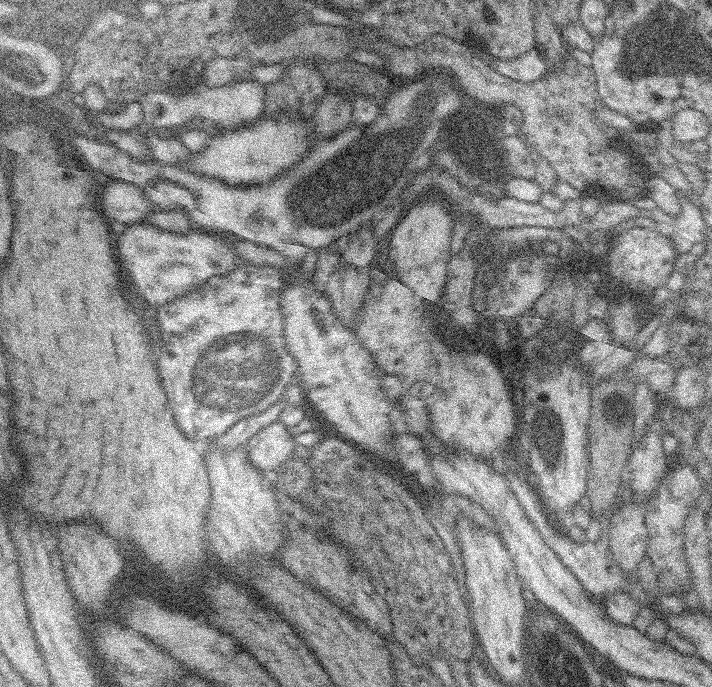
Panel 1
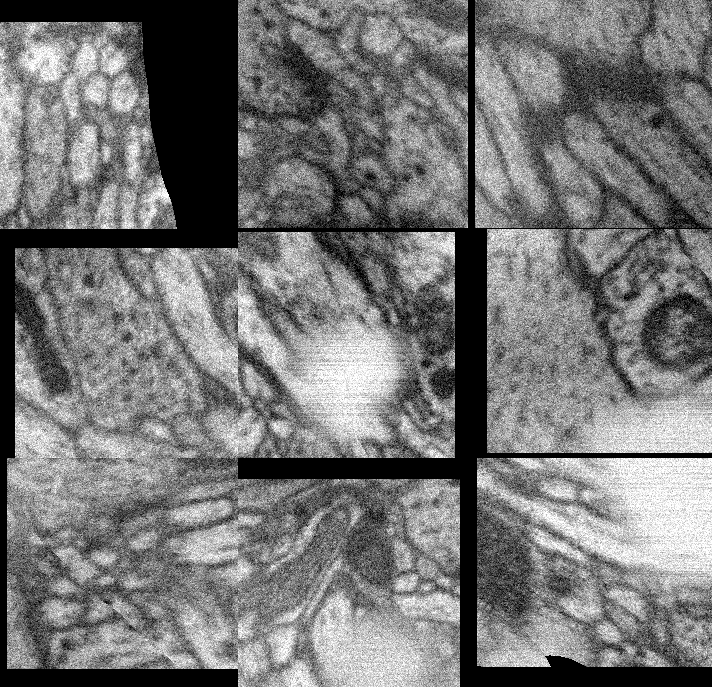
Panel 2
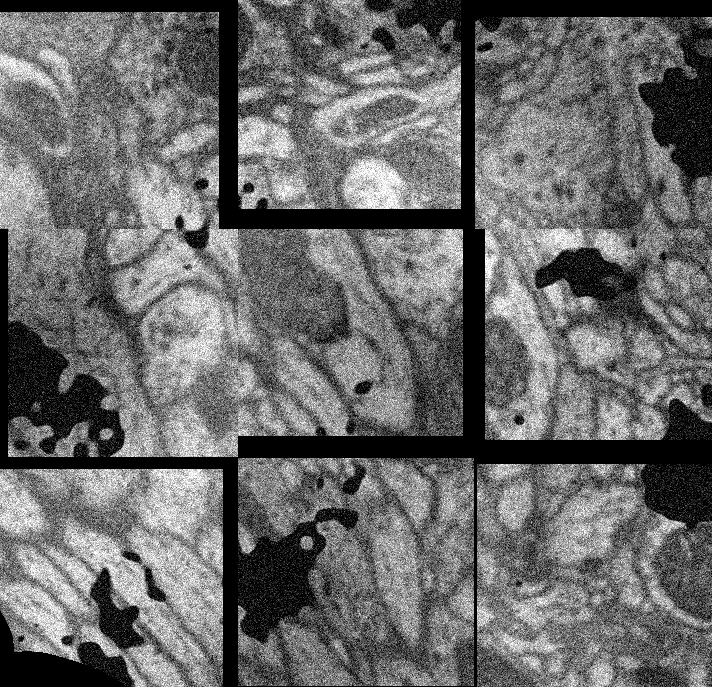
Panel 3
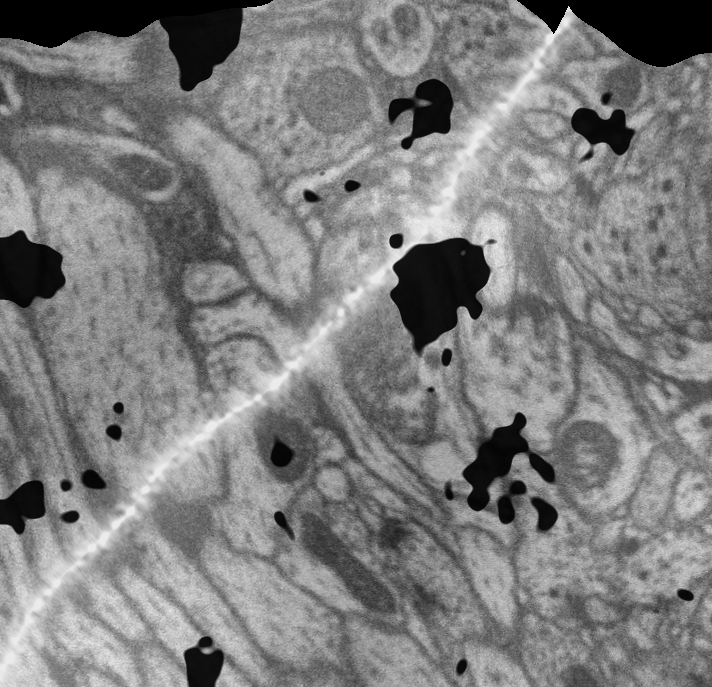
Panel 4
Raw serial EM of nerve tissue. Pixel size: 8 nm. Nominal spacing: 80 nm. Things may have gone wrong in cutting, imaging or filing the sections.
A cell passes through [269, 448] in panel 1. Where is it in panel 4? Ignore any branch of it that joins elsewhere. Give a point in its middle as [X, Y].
[333, 482]

